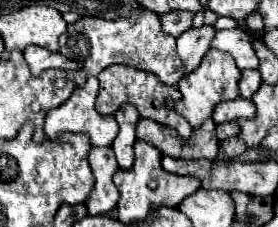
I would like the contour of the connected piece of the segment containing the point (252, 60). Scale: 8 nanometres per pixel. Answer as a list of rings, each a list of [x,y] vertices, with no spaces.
[[[234,28],[234,30],[218,30],[214,40],[212,40],[212,48],[216,50],[224,50],[224,52],[230,52],[236,60],[236,66],[240,70],[246,70],[246,68],[258,68],[258,56],[252,48],[252,42],[250,42],[250,36],[240,30],[240,28]]]

